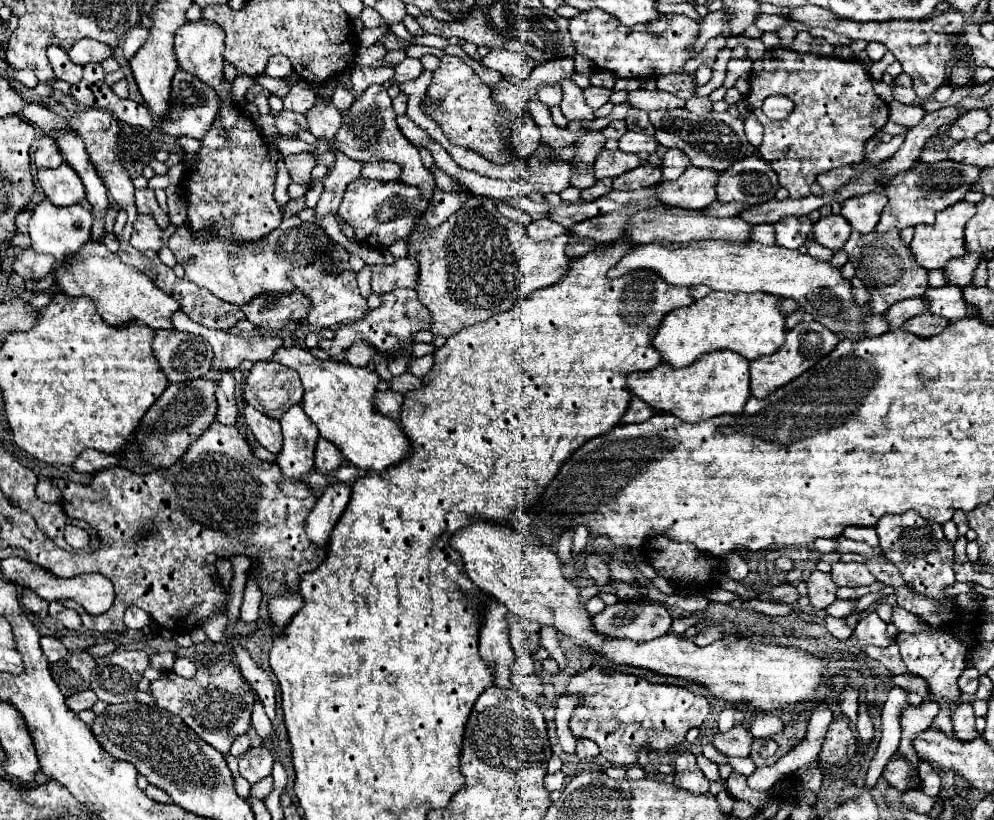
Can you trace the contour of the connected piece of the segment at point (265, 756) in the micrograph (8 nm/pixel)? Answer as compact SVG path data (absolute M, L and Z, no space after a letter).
M258 746L258 748L250 748L242 758L240 758L240 776L246 778L250 784L260 782L260 778L270 776L272 772L272 764L274 764L274 756L268 748Z

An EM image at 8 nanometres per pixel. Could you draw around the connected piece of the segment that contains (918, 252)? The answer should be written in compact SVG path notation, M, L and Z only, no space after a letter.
M956 202L954 206L948 206L940 214L936 214L934 226L916 226L914 240L910 242L912 258L916 260L918 266L924 270L938 270L944 268L944 262L950 258L960 258L966 254L964 250L964 226L966 222L976 214L976 204L970 202Z

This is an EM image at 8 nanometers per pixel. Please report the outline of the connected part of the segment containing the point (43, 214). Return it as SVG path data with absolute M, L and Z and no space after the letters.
M40 202L38 206L32 208L32 218L30 218L30 236L32 236L32 248L40 254L52 254L58 262L62 262L68 254L74 254L80 250L82 244L90 240L90 226L92 226L92 214L74 204L68 208L58 208L52 202Z

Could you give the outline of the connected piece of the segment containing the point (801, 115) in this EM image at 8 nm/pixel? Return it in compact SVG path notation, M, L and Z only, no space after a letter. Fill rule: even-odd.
M776 48L768 50L762 60L754 60L748 82L748 106L764 126L760 154L770 162L780 186L788 188L792 200L810 194L808 188L816 174L862 162L864 142L888 122L888 104L874 92L866 66L858 60L820 58ZM770 94L780 94L794 102L794 112L786 120L776 122L762 114L762 102Z

